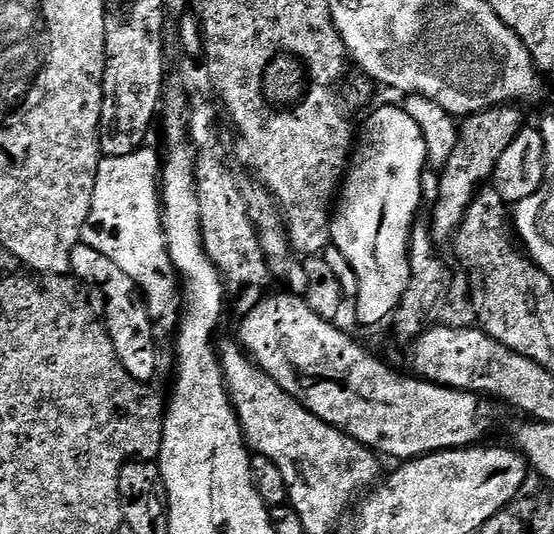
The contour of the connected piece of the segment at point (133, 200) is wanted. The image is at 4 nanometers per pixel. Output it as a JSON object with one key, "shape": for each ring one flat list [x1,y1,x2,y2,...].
{"shape":[[150,148,133,152,129,156,116,158,100,157,97,168,97,184,93,188,93,208,83,229,82,241,97,248,104,256,109,256,125,276,133,281,152,319,163,318,171,309,176,309,181,298,181,282,175,273,175,265,167,251,167,241,163,235,163,212,161,209,161,158]]}

